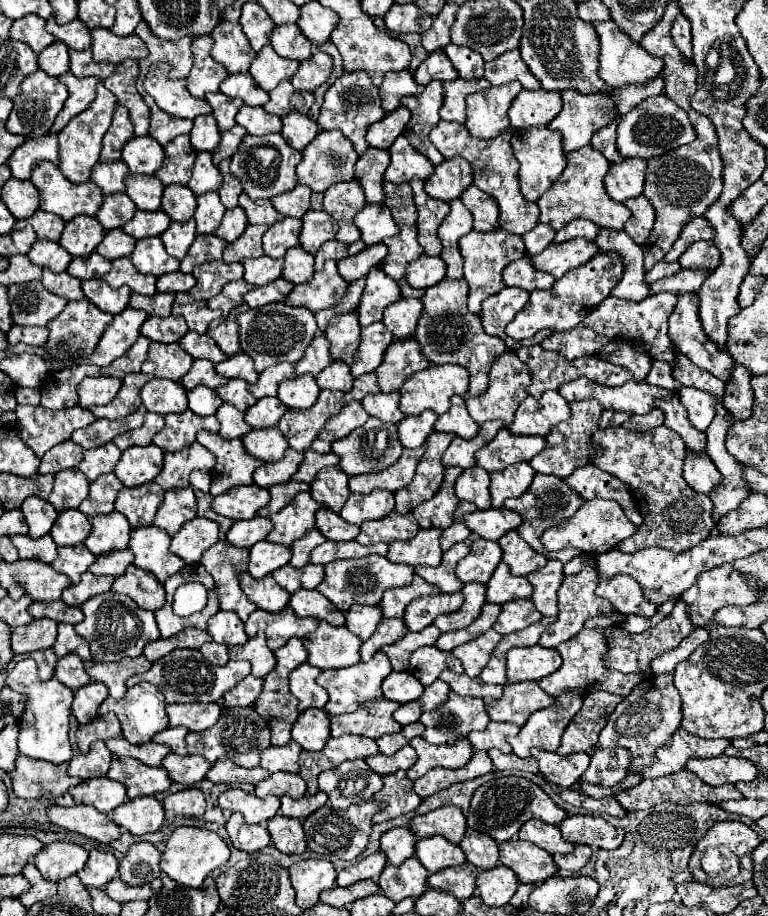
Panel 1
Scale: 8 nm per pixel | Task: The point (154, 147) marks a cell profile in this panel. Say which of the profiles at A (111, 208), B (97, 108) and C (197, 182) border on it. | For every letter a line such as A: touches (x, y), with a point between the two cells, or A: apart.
A: apart
B: apart
C: apart

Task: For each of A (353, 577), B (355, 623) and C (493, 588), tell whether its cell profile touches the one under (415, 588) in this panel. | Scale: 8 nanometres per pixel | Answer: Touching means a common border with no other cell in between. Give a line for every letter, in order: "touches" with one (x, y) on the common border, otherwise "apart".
A: touches (396, 587)
B: touches (381, 610)
C: apart

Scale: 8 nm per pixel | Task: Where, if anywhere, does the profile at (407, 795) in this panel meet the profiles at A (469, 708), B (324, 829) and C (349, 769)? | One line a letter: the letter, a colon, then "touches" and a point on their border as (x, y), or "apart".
A: apart
B: touches (379, 802)
C: touches (380, 788)

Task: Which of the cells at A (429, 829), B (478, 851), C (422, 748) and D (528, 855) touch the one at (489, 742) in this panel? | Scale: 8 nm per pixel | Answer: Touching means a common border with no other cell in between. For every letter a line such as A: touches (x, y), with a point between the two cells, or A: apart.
A: apart
B: apart
C: touches (470, 744)
D: apart

